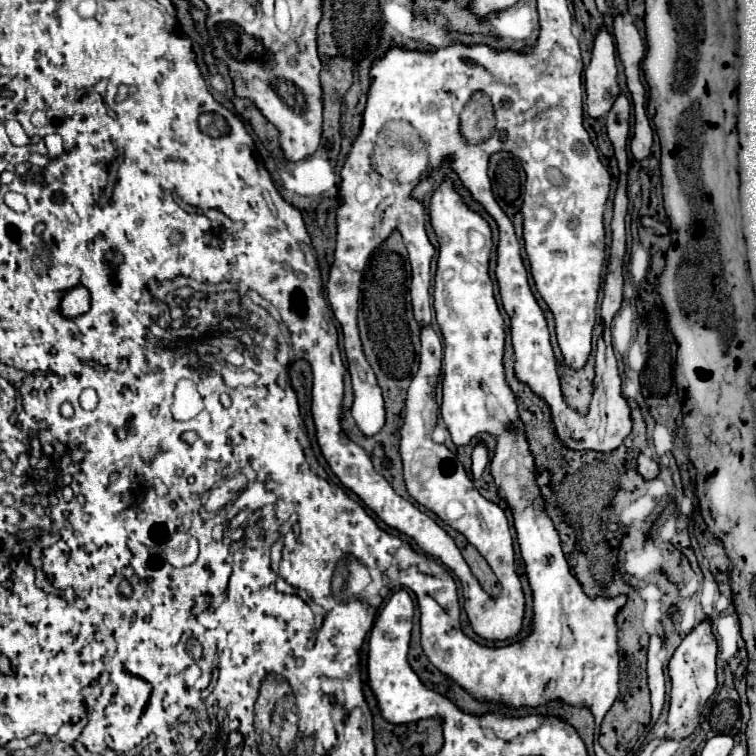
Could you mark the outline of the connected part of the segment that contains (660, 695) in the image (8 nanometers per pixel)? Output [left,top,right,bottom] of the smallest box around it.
[647,636,665,721]

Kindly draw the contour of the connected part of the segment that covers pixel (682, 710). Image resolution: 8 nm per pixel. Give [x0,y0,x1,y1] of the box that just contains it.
[667,621,717,739]

